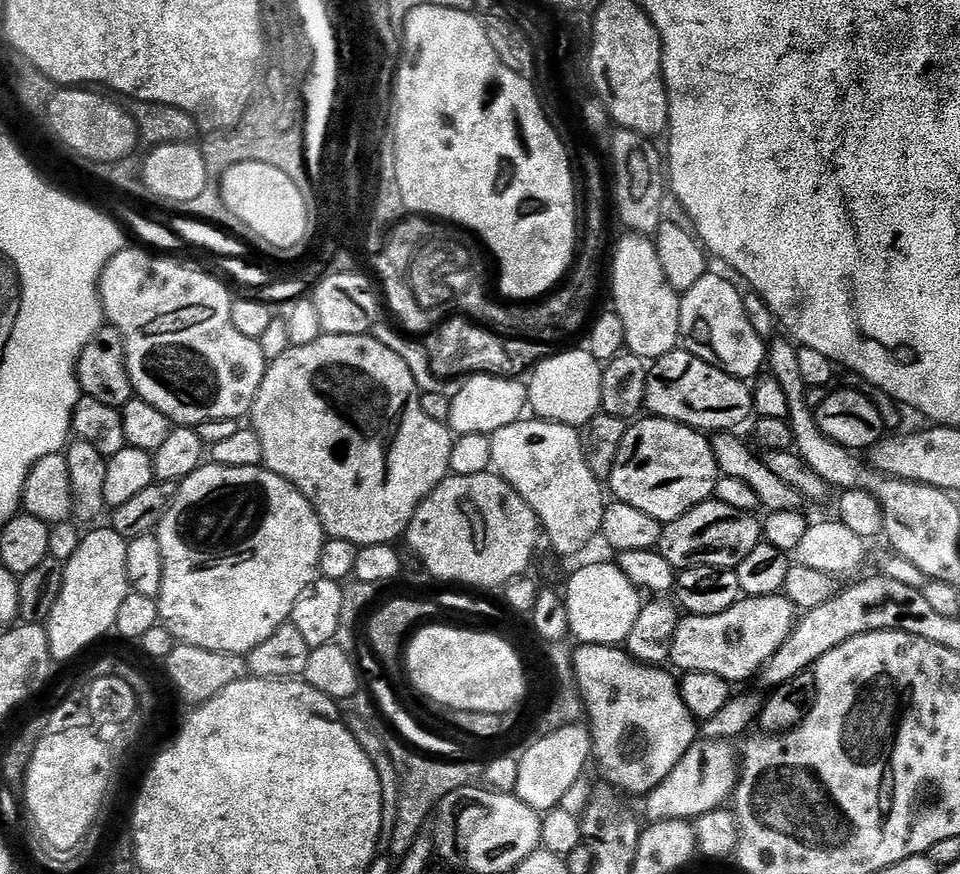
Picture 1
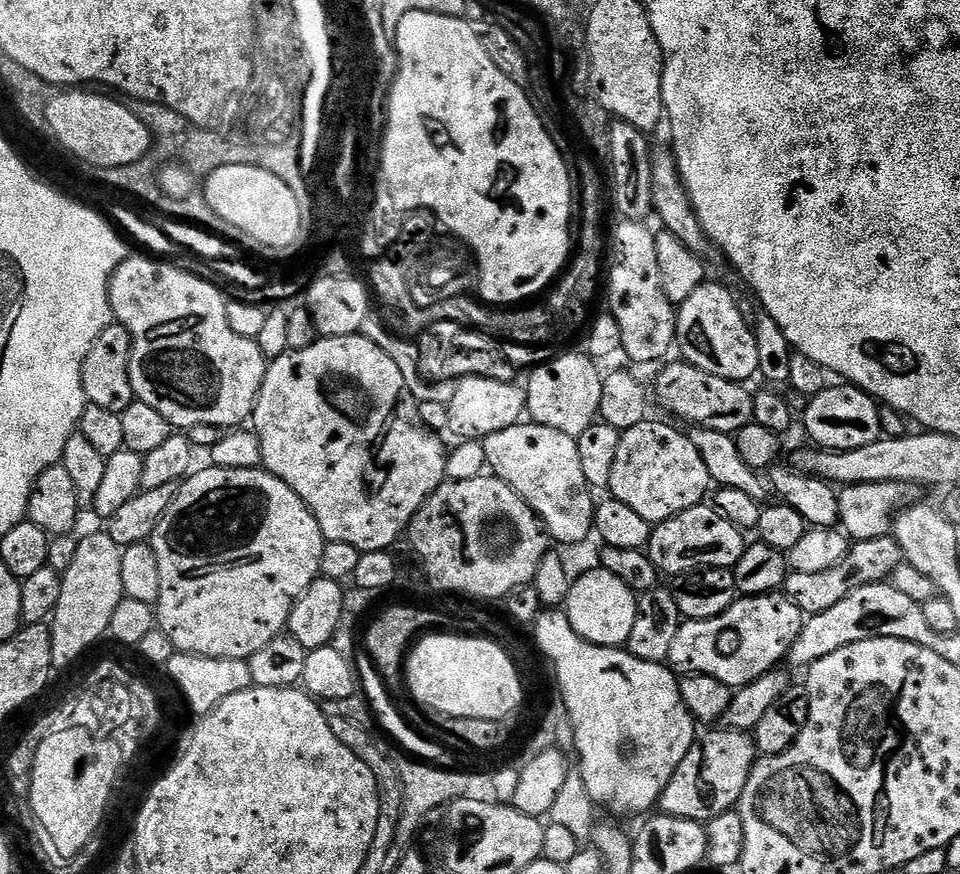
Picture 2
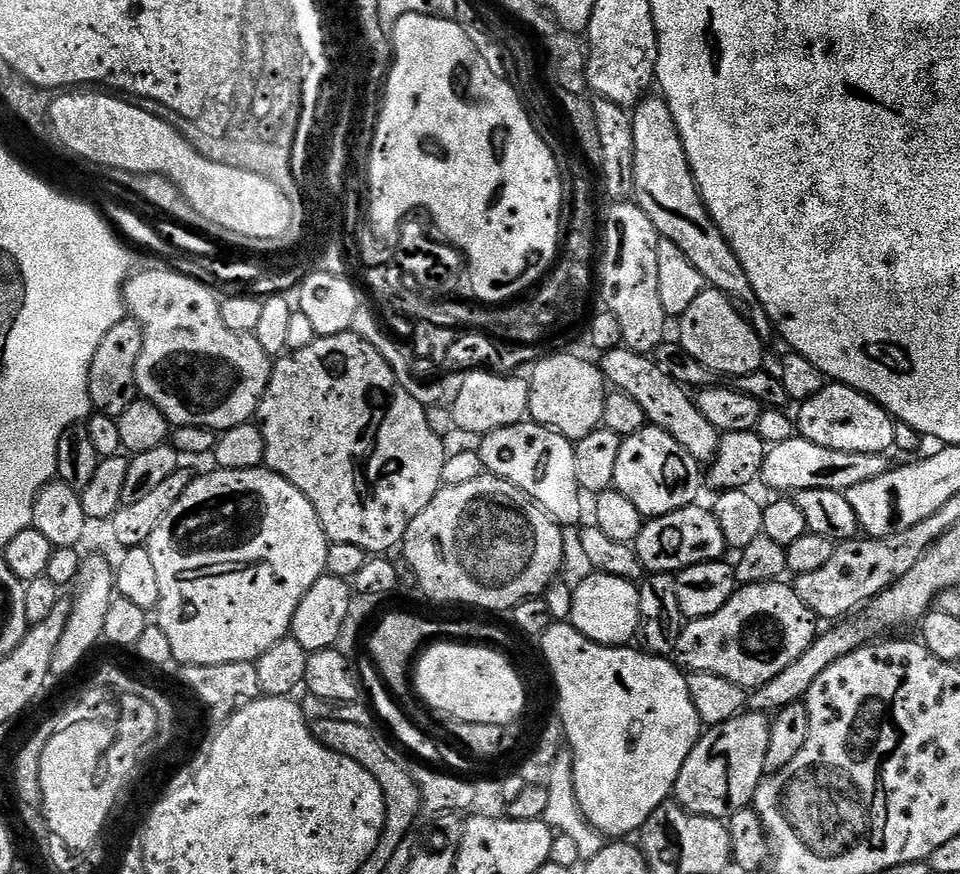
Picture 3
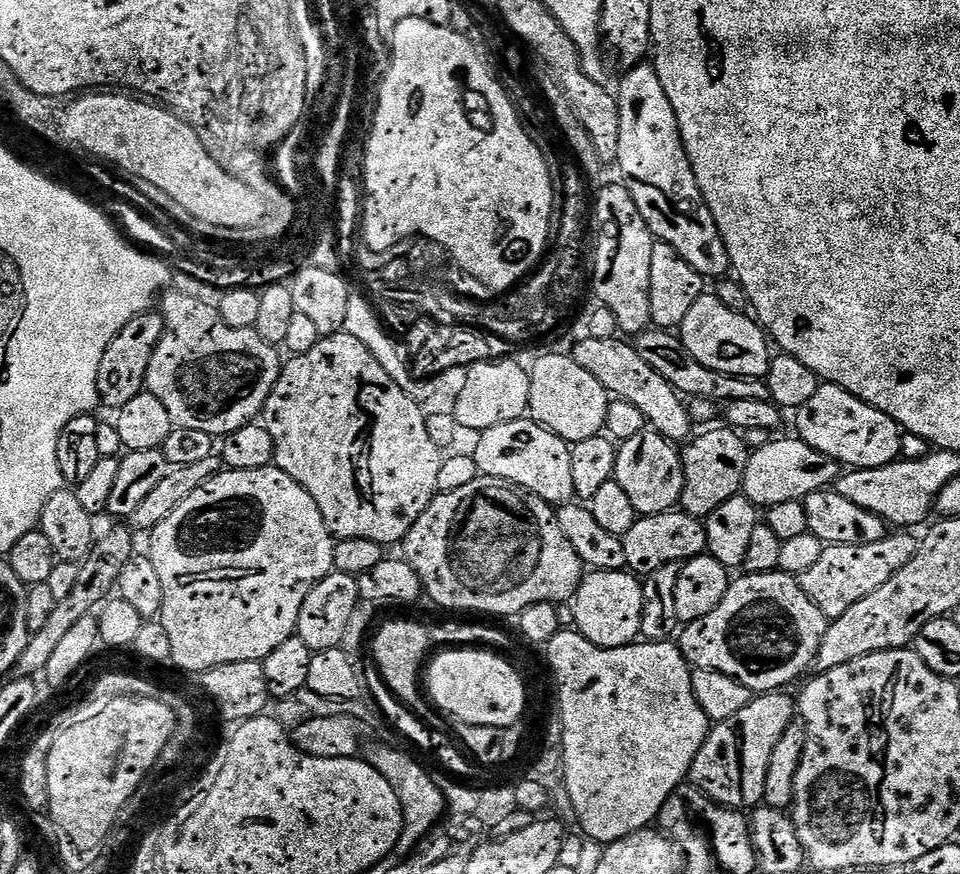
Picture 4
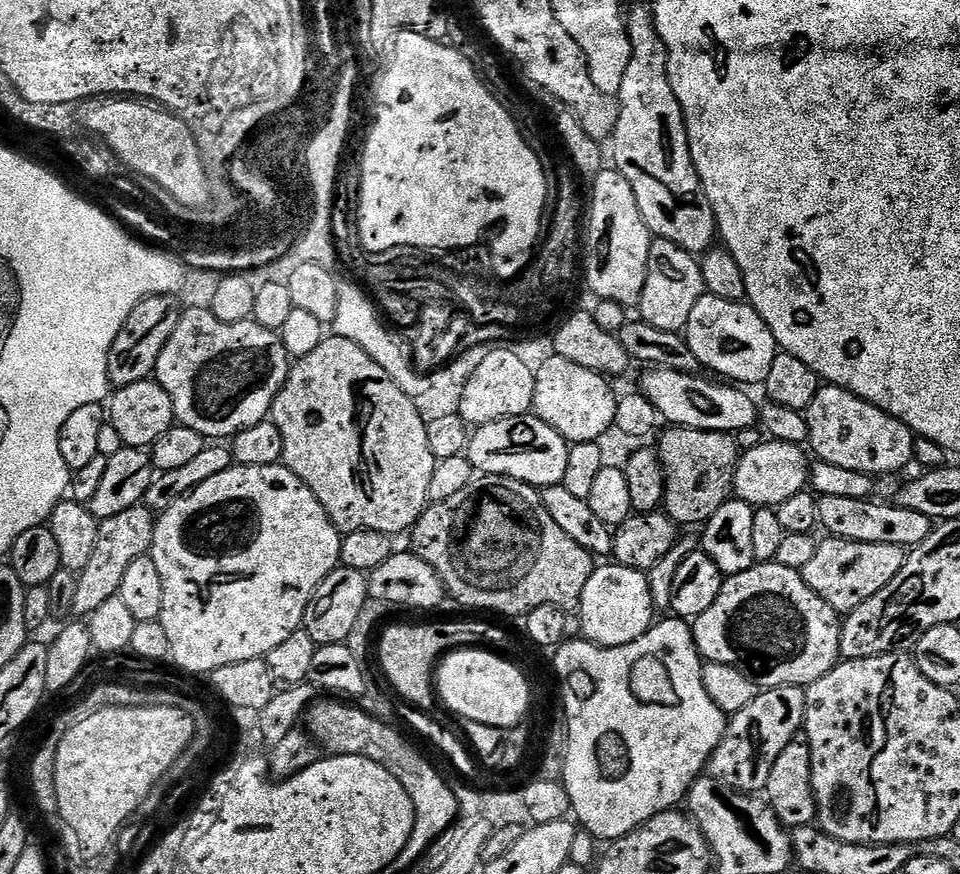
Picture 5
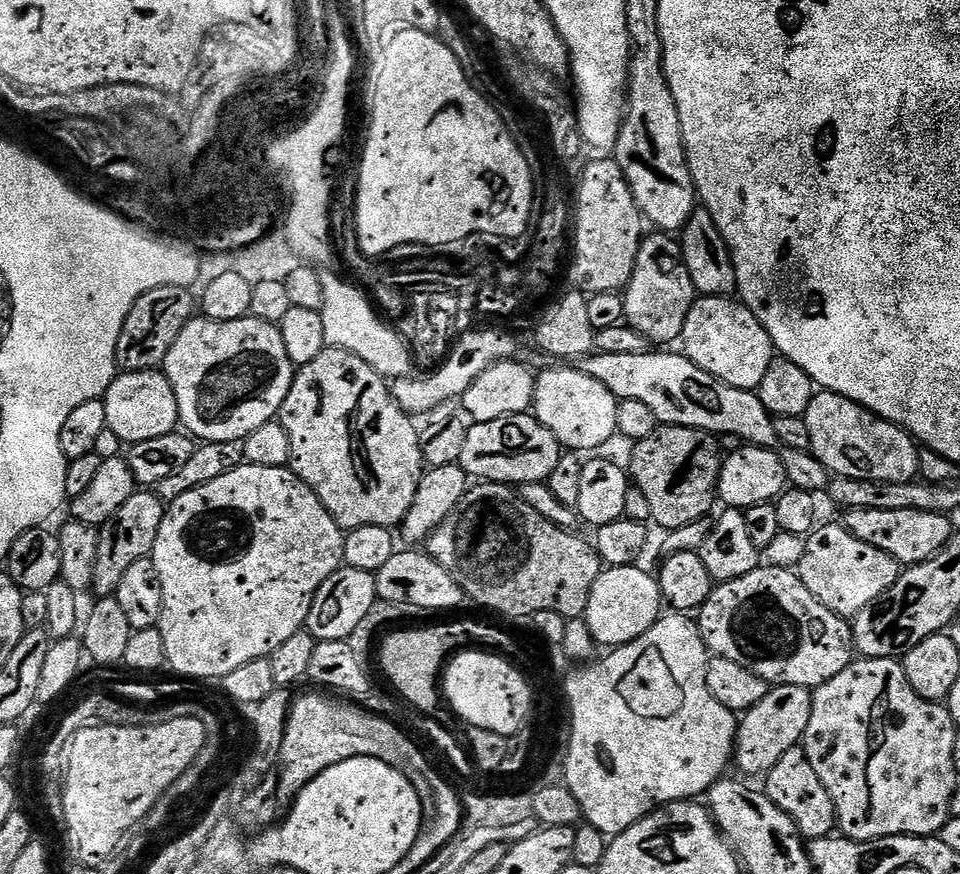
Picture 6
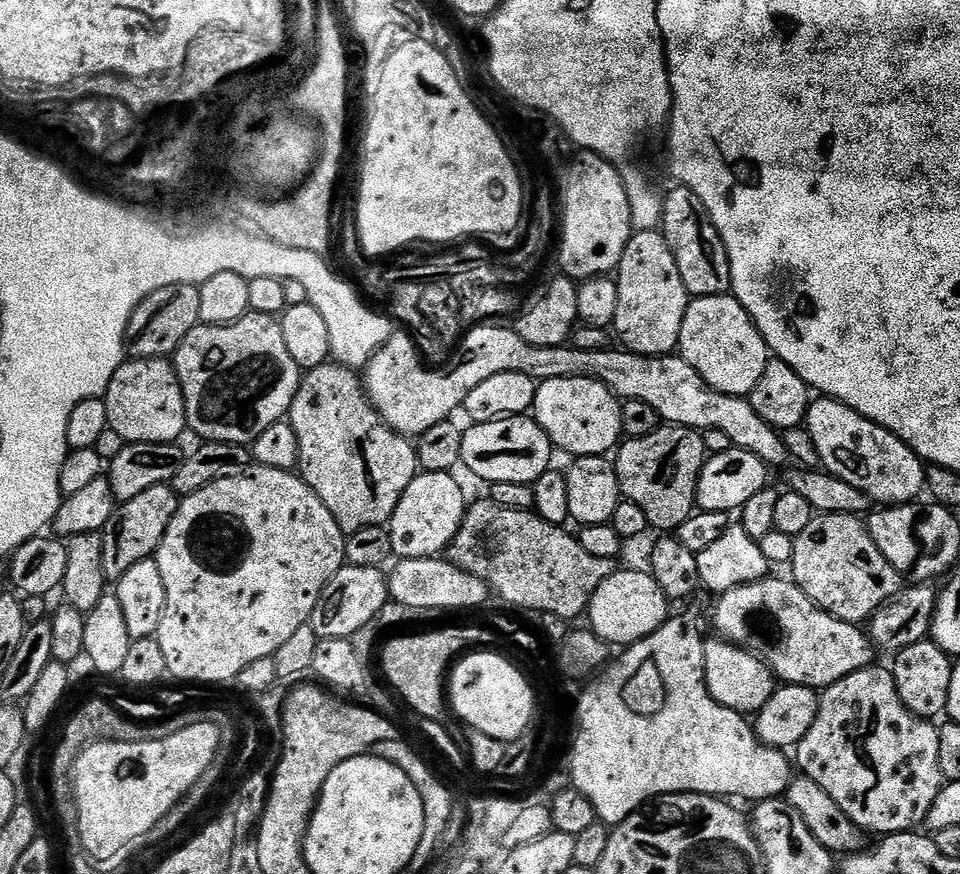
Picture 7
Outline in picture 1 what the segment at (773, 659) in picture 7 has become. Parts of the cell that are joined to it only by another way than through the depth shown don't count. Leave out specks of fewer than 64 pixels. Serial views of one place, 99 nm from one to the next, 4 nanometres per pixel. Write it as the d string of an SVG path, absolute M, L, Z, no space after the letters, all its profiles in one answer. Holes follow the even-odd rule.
M783 594L741 598L733 608L717 616L685 615L677 623L672 639L671 667L681 668L679 671L684 674L712 674L729 682L751 681L778 646L786 642L793 623L794 609Z

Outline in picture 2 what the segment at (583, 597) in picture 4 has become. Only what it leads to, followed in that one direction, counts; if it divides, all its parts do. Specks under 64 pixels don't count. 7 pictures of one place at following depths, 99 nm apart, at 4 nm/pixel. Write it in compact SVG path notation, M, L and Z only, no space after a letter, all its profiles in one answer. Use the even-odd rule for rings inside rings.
M594 566L589 572L571 581L566 611L570 626L582 639L589 640L600 648L619 648L627 645L630 630L634 630L638 596L621 578L607 572L601 566Z

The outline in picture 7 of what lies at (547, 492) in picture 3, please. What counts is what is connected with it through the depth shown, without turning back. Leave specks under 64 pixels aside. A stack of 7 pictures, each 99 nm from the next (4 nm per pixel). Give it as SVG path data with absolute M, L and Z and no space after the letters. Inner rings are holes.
M507 416L504 420L495 420L485 424L472 424L464 432L462 438L462 454L460 464L468 467L480 480L485 480L485 485L491 486L496 483L520 483L535 485L538 478L542 478L544 472L553 467L552 452L554 445L546 433L541 430L535 419L523 416Z

